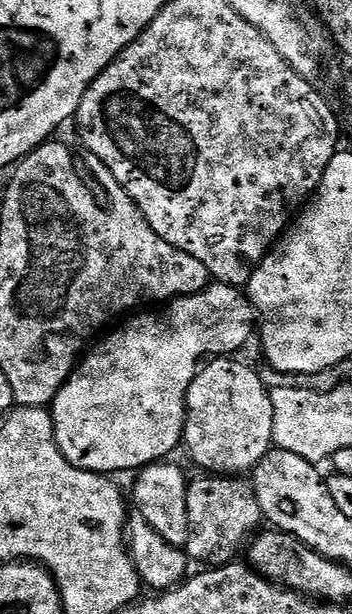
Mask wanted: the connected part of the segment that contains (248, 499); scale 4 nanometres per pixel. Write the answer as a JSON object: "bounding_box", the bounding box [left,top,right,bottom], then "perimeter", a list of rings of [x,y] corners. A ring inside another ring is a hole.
{"bounding_box":[184,473,263,568],"perimeter":[[[205,473],[200,476],[202,479],[188,480],[187,489],[187,521],[189,522],[189,532],[184,548],[186,555],[194,564],[205,563],[206,568],[223,567],[226,563],[234,562],[237,555],[242,554],[243,548],[258,534],[263,523],[263,516],[259,507],[259,497],[255,495],[252,482],[241,477],[226,477],[224,475],[214,475]]]}

